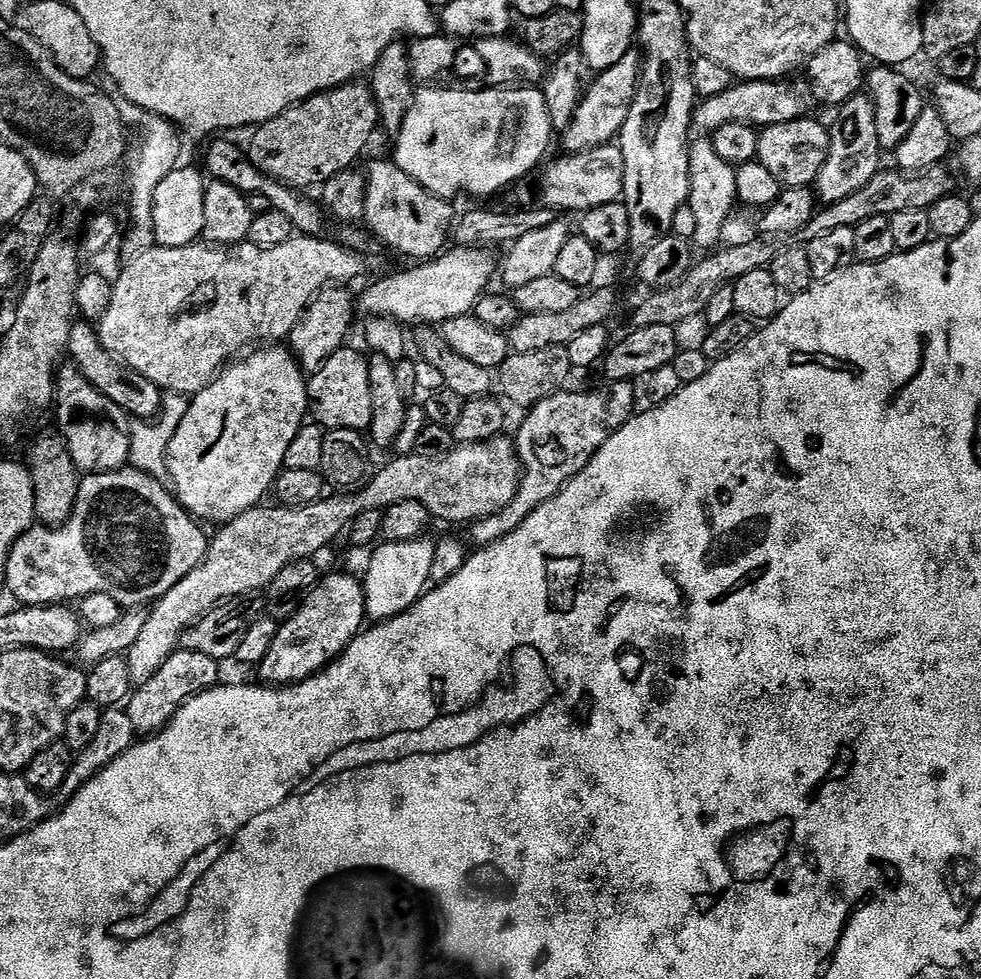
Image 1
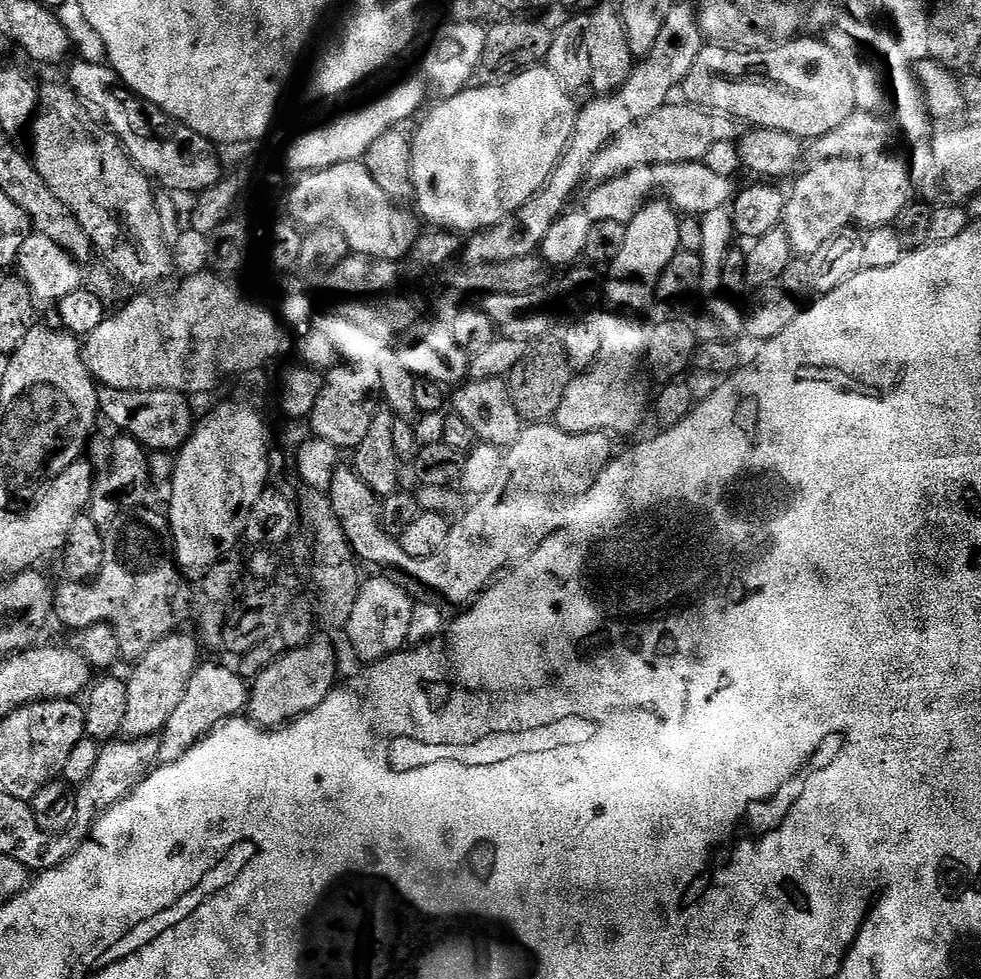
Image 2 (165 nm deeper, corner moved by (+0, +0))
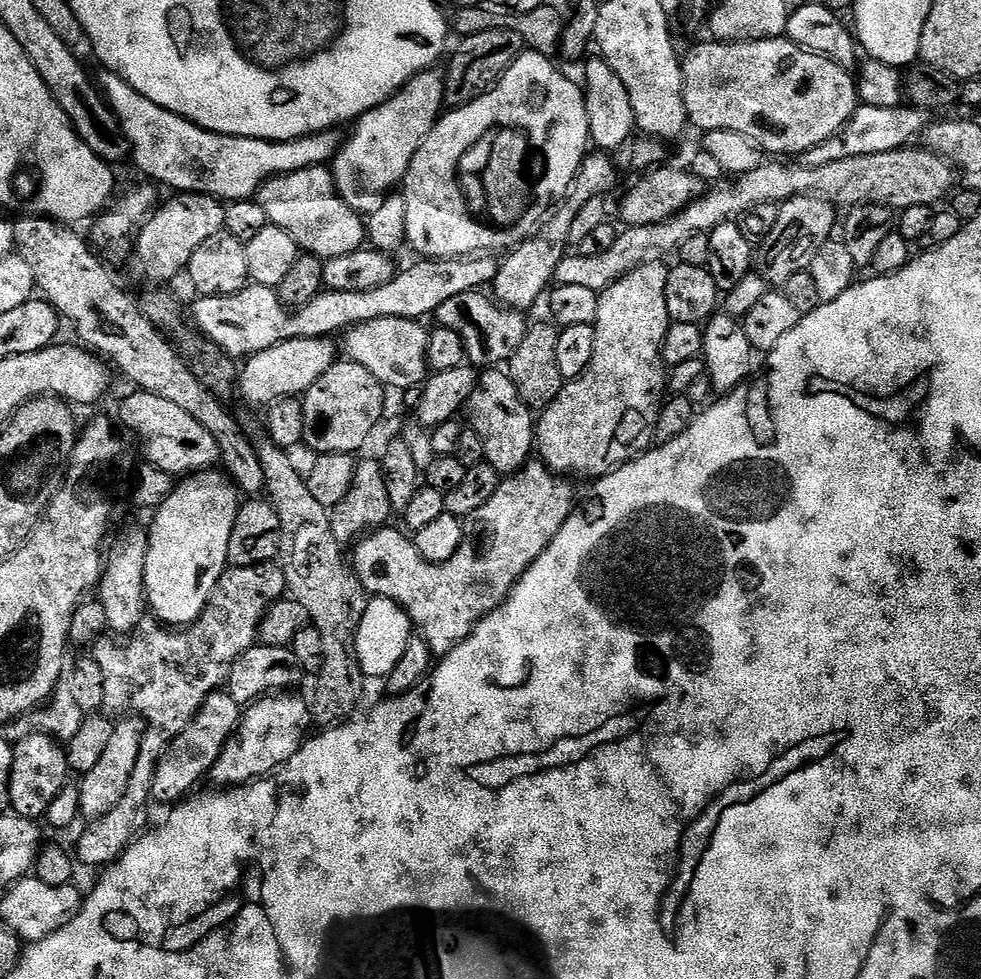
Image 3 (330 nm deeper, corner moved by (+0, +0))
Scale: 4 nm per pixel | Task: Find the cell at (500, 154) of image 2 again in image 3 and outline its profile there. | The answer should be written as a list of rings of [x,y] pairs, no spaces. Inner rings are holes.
[[[523,52],[495,85],[478,99],[461,108],[445,111],[422,142],[418,154],[414,154],[414,162],[410,162],[410,170],[402,185],[402,215],[407,243],[414,251],[420,252],[416,254],[421,257],[454,260],[477,254],[504,254],[516,247],[518,237],[512,233],[514,231],[479,224],[480,220],[469,212],[460,192],[458,173],[462,156],[493,130],[520,129],[527,133],[533,149],[544,151],[548,169],[540,180],[542,203],[555,205],[574,182],[590,151],[584,88],[577,81],[576,85],[570,77],[563,76],[549,57],[536,52]]]

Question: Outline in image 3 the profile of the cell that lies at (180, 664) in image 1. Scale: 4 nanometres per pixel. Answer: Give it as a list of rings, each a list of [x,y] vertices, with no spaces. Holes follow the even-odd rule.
[[[226,690],[211,692],[196,717],[190,722],[190,726],[186,726],[186,730],[182,730],[182,734],[178,734],[178,738],[174,738],[174,742],[170,742],[170,746],[162,754],[154,770],[152,800],[155,803],[175,806],[185,799],[195,789],[192,787],[203,776],[205,779],[211,773],[214,762],[218,762],[226,742],[233,739],[241,715],[241,704],[234,702],[229,692]]]

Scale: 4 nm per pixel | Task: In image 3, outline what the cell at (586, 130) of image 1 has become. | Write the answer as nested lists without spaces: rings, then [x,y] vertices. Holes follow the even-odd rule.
[[[477,254],[467,258],[454,260],[433,260],[431,258],[417,259],[417,264],[409,268],[401,267],[396,277],[386,286],[378,286],[374,290],[342,290],[341,292],[320,291],[306,306],[289,311],[275,288],[267,288],[261,284],[249,283],[248,287],[238,290],[234,294],[225,296],[200,296],[190,308],[190,320],[200,327],[200,332],[205,341],[211,342],[233,358],[247,358],[261,352],[270,350],[270,346],[278,346],[284,340],[301,340],[302,338],[332,338],[345,330],[362,322],[374,322],[374,318],[406,318],[407,320],[423,321],[424,316],[431,317],[440,307],[442,302],[455,298],[457,294],[466,294],[484,290],[495,281],[500,260],[492,254]]]

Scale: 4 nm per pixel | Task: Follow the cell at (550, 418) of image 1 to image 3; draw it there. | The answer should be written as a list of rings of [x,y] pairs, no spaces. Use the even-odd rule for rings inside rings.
[[[536,458],[529,459],[523,468],[501,479],[498,490],[494,490],[494,498],[490,498],[482,510],[474,510],[474,514],[464,520],[462,546],[458,546],[458,554],[454,554],[450,562],[426,562],[418,554],[415,543],[399,527],[385,526],[369,532],[355,545],[356,554],[353,558],[351,555],[351,567],[365,592],[390,598],[412,619],[413,629],[426,641],[433,657],[445,656],[472,633],[483,616],[489,616],[511,594],[522,573],[539,558],[546,546],[550,546],[558,530],[562,530],[574,507],[572,488],[567,483],[571,484],[547,464]]]

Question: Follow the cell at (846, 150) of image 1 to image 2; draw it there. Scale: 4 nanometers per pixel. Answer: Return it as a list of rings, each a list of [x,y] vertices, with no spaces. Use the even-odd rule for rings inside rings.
[[[830,158],[829,160],[818,160],[811,165],[792,184],[792,193],[787,193],[784,201],[784,219],[782,227],[790,238],[790,246],[797,257],[807,258],[826,242],[826,238],[834,238],[834,234],[845,231],[855,221],[858,210],[858,197],[862,191],[864,181],[865,165],[858,160],[850,158]]]

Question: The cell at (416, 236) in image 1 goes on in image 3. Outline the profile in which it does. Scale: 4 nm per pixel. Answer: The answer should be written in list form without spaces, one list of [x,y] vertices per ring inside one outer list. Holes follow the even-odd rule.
[[[327,167],[307,168],[285,176],[266,180],[258,193],[260,209],[266,214],[269,225],[286,230],[294,238],[297,248],[321,260],[333,260],[342,254],[358,252],[366,244],[366,224],[360,213],[346,206],[337,194]]]

